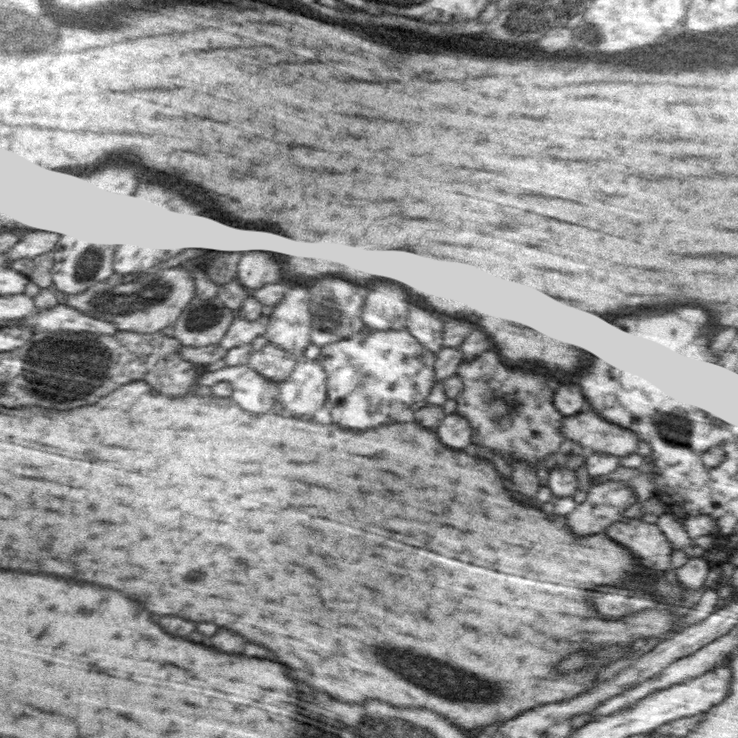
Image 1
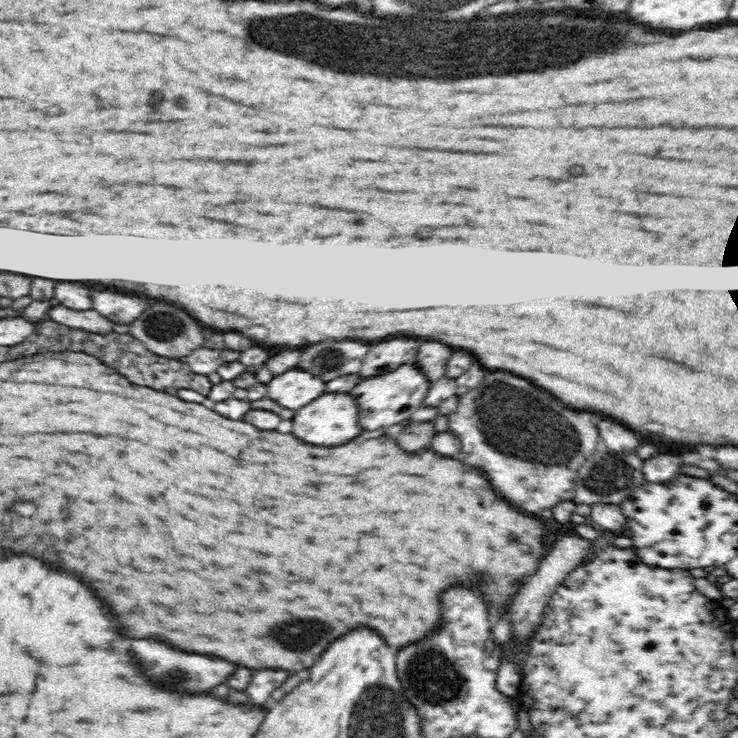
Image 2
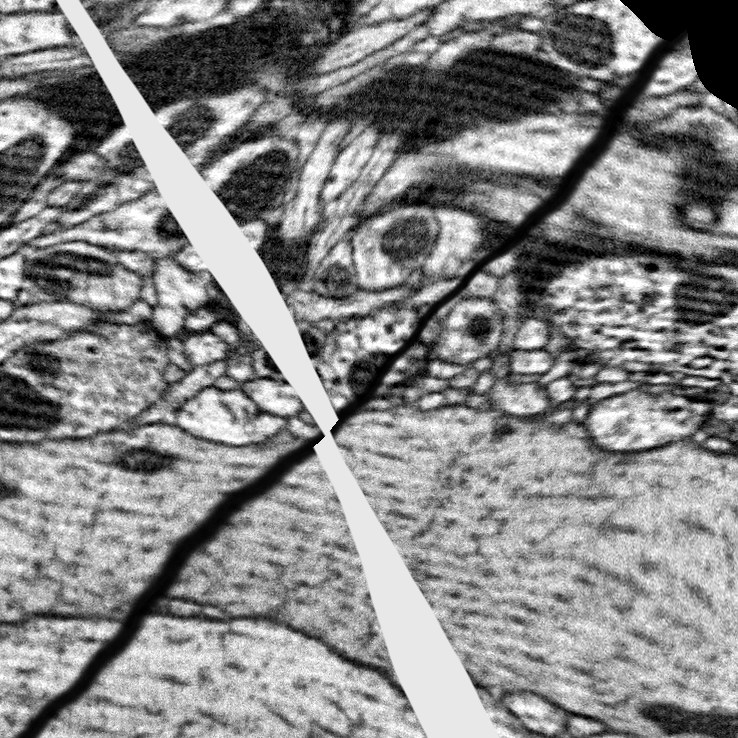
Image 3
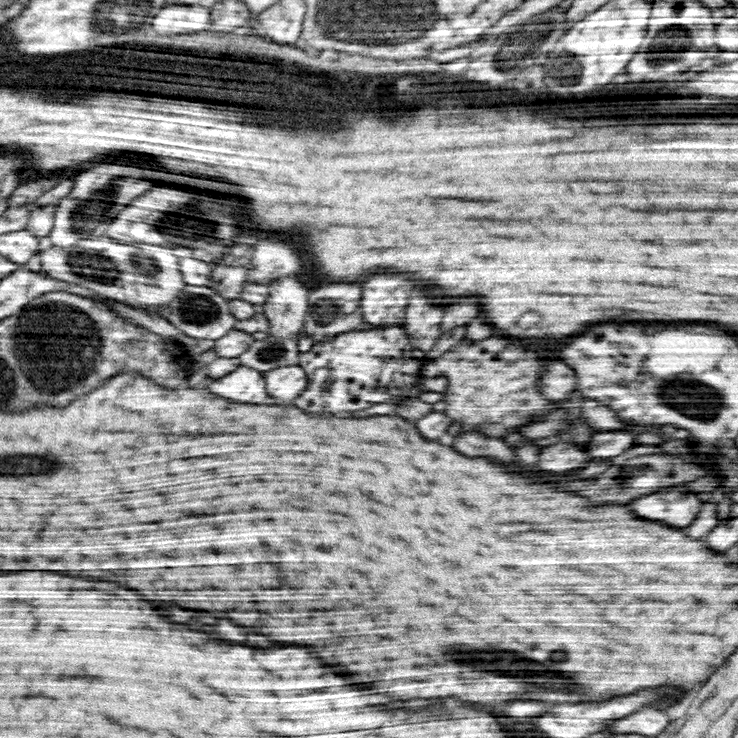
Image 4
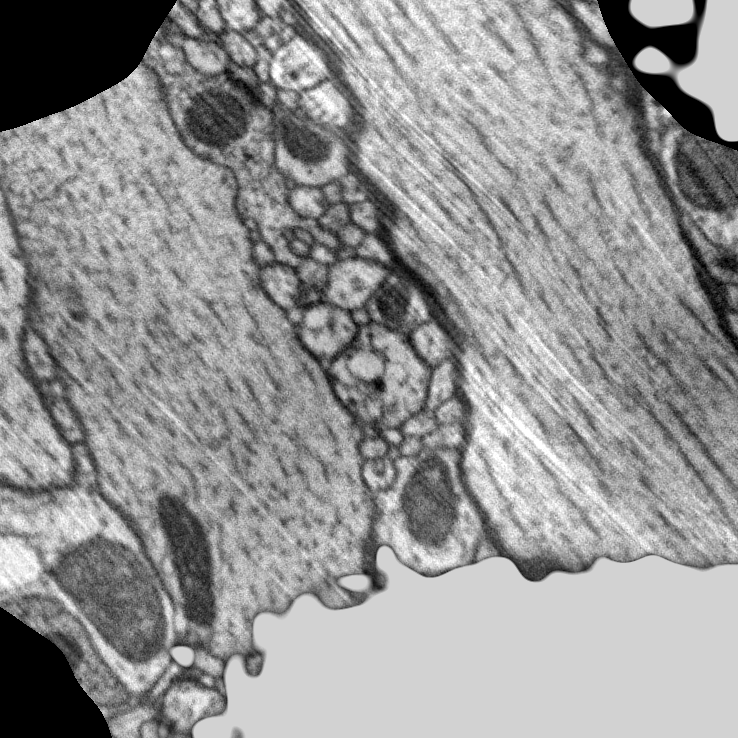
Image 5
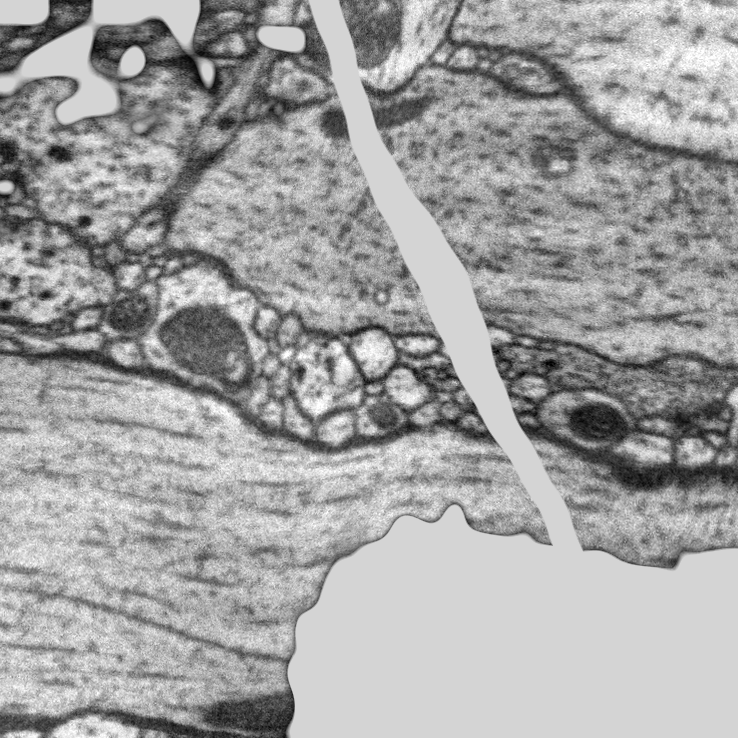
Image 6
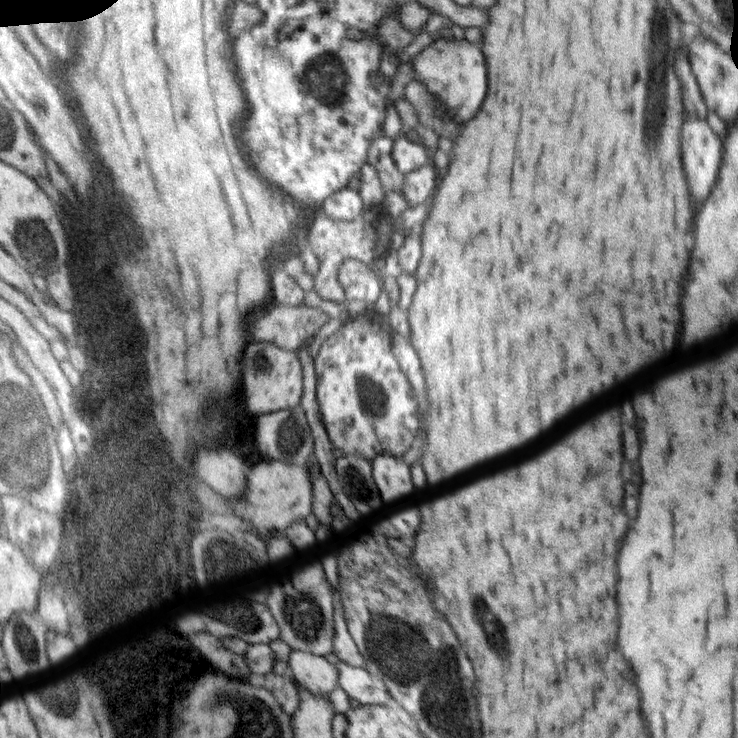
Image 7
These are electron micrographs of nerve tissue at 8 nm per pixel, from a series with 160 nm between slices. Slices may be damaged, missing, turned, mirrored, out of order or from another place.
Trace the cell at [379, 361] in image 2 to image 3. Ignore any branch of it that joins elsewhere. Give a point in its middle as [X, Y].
[388, 247]

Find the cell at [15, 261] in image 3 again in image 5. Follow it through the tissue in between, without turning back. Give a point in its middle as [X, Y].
[235, 3]

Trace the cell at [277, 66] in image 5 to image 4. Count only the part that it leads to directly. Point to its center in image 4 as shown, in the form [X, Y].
[82, 213]

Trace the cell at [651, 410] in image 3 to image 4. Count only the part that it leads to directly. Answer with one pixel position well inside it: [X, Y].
[675, 505]

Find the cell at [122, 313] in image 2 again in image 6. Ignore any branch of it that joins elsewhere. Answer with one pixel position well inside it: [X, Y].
[645, 450]

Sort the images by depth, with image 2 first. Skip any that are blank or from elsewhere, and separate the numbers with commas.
2, 6, 5, 1, 4, 7, 3

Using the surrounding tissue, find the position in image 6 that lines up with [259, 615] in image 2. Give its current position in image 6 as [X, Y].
[458, 123]

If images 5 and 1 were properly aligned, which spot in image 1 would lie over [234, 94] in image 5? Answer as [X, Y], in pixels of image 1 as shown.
[61, 337]

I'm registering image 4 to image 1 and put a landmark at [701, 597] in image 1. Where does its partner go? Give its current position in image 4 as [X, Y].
[713, 583]

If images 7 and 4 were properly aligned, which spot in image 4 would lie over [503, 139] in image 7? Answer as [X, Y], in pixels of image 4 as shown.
[586, 530]

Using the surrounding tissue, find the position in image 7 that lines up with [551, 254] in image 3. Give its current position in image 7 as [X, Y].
[263, 212]

